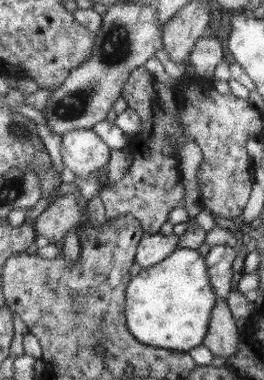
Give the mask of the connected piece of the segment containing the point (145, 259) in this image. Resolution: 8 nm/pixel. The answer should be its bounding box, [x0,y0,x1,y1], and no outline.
[135,234,177,268]

